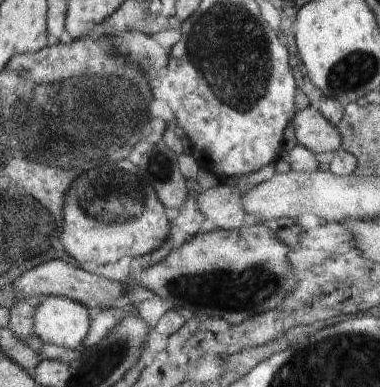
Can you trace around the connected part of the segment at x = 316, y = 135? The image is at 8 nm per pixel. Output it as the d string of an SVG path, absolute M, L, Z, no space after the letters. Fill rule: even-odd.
M311 104L305 109L301 109L297 112L296 118L293 120L293 125L298 144L306 147L313 154L327 153L327 151L336 152L343 146L339 129L334 125L331 125L325 119L325 115L319 113Z

